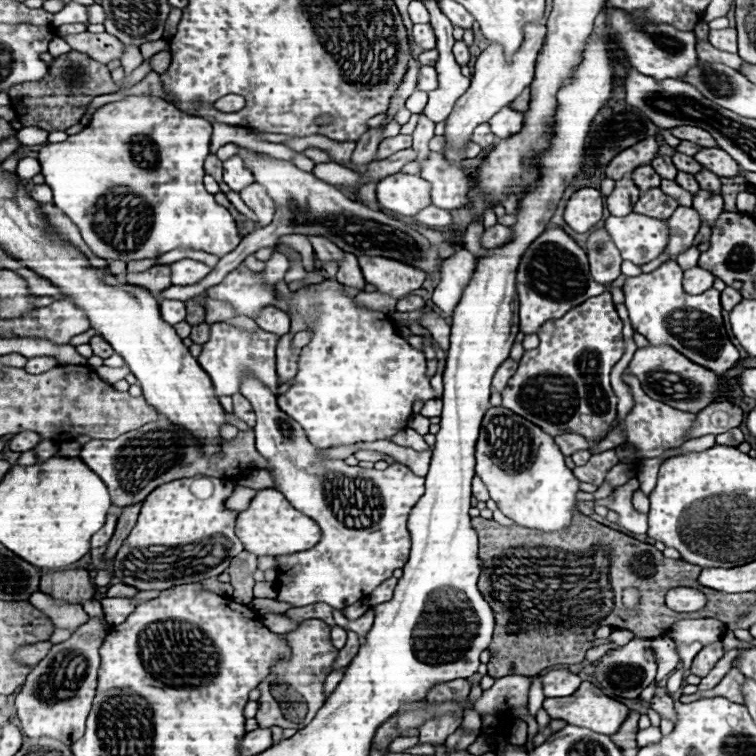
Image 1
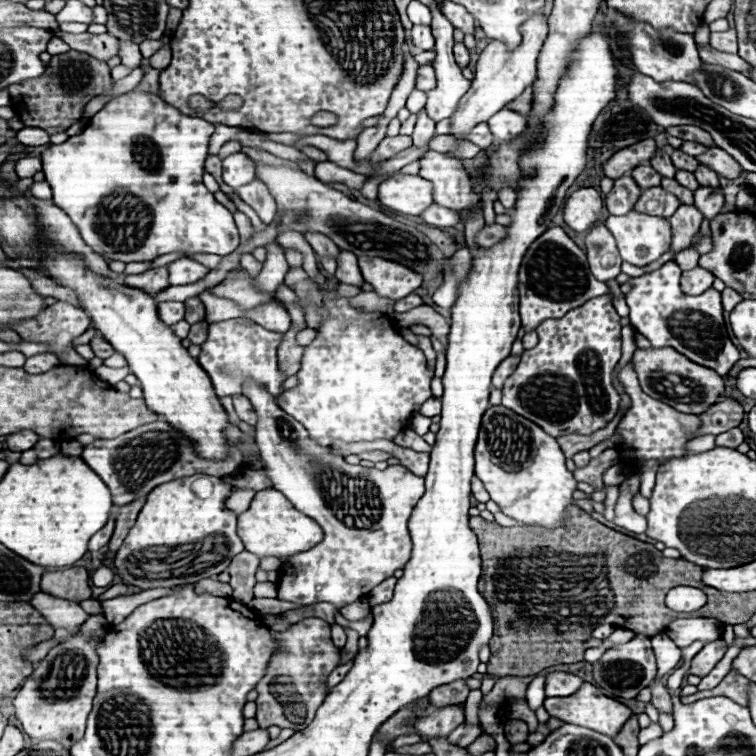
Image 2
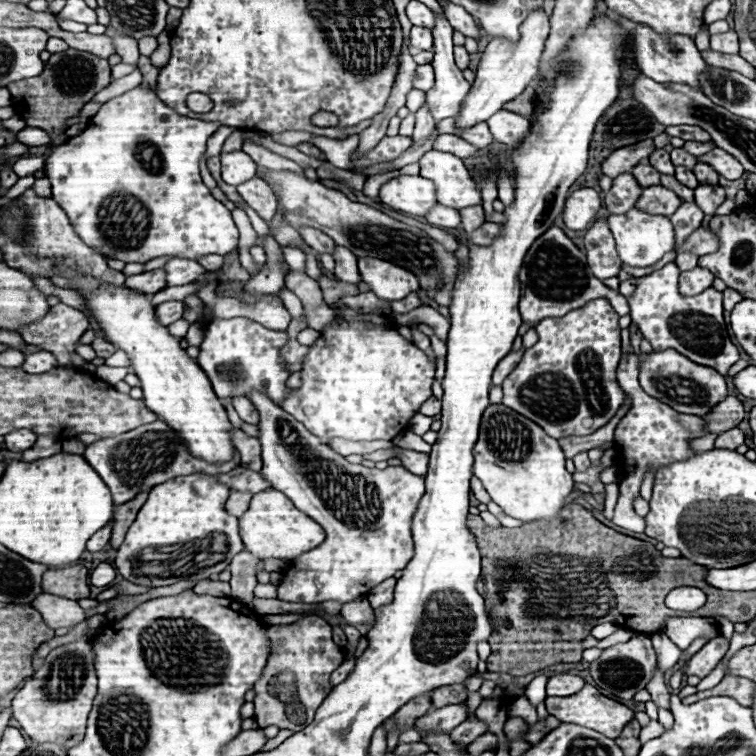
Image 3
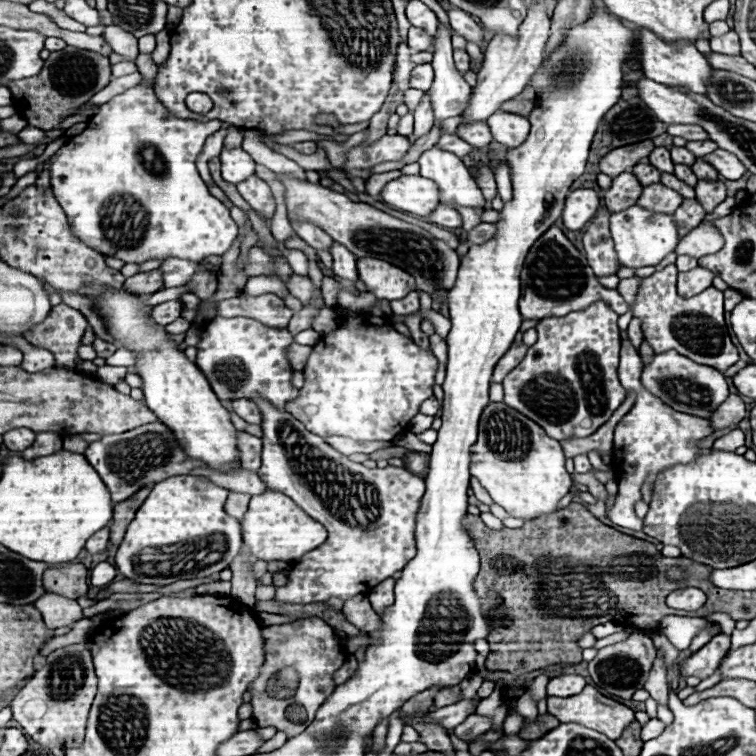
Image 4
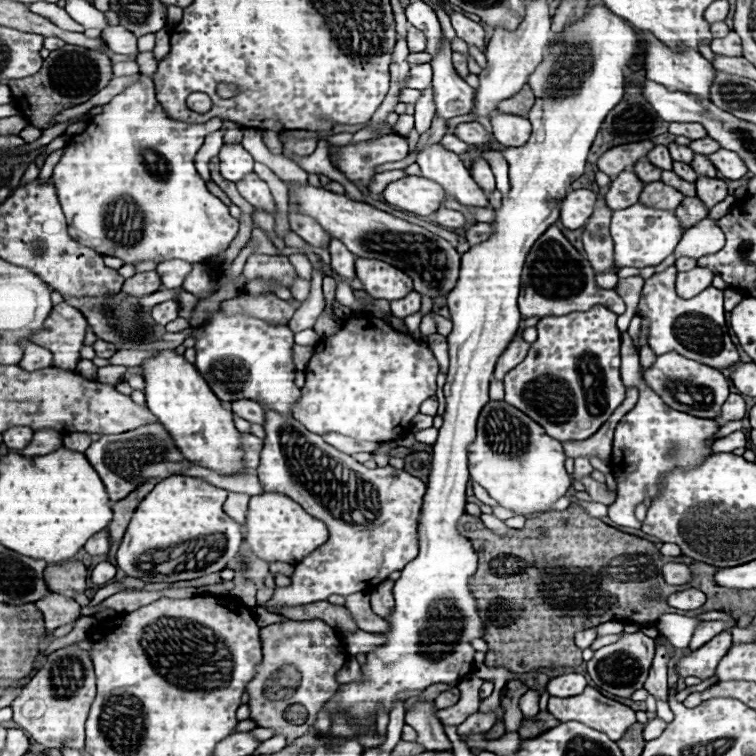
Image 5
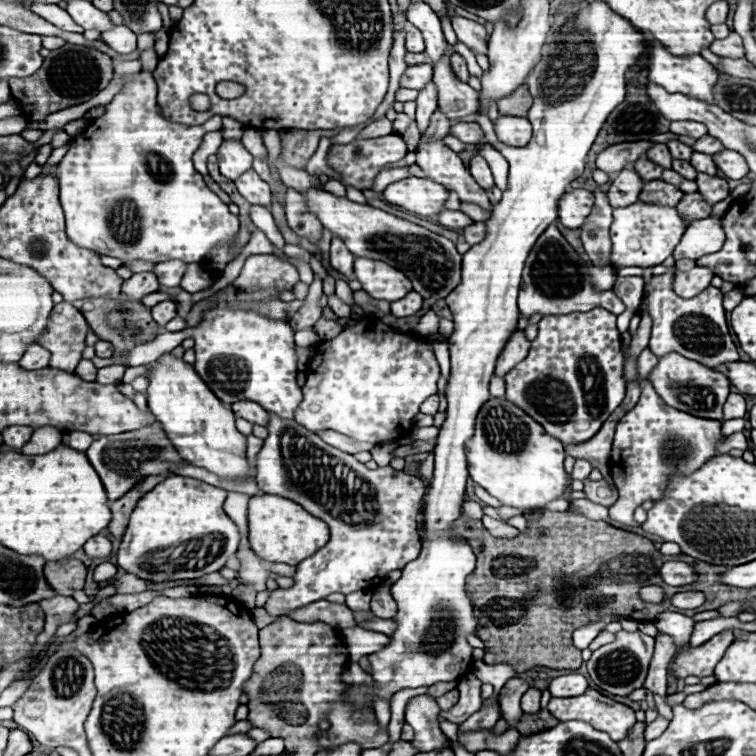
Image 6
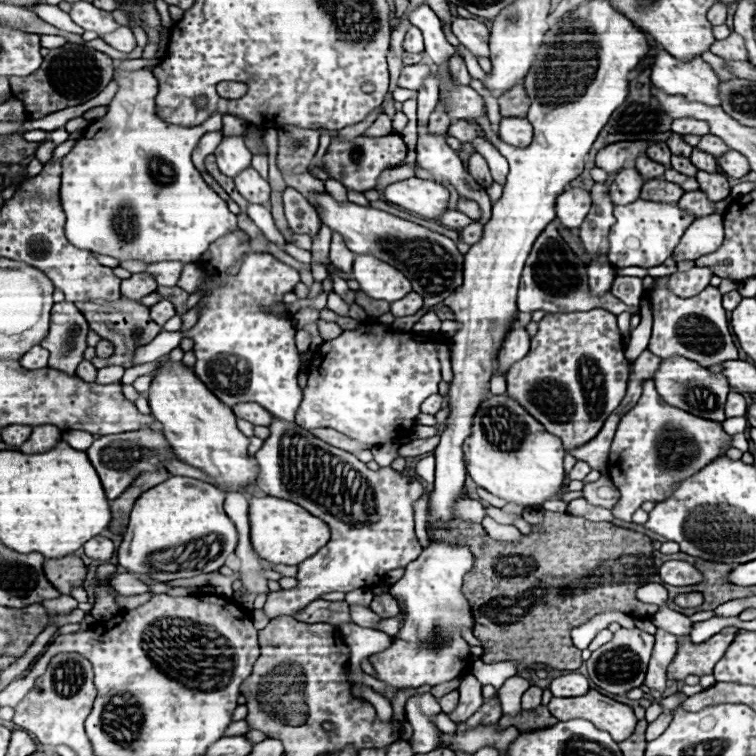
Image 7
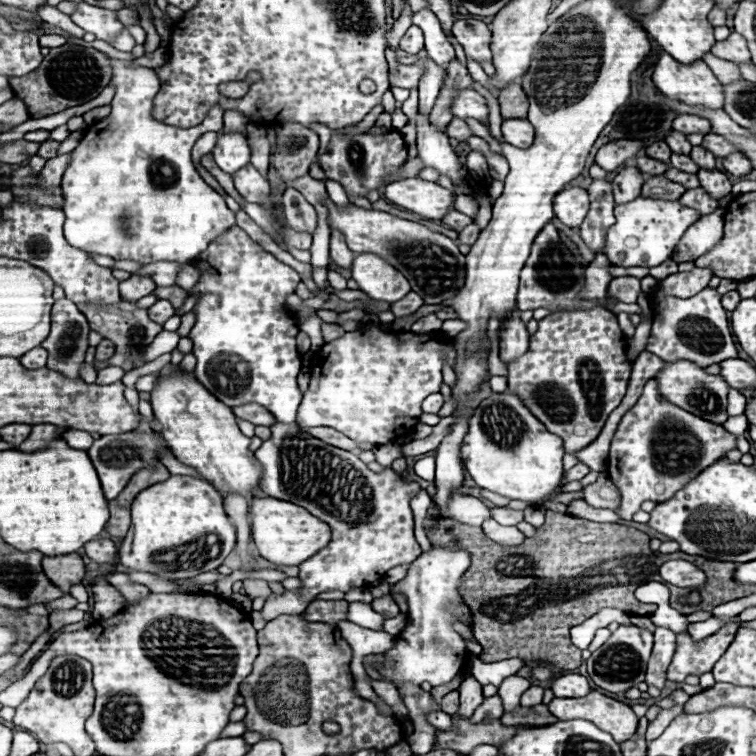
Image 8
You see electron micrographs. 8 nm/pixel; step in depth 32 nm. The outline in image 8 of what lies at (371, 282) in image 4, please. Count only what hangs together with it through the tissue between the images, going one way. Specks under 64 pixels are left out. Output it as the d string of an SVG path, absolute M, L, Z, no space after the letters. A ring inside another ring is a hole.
M356 256L352 262L352 278L358 282L358 288L374 300L396 302L410 292L410 282L396 272L380 256Z

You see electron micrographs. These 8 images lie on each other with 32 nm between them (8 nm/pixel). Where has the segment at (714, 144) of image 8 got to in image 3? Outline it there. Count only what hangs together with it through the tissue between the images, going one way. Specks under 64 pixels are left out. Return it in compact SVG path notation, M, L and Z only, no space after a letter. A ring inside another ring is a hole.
M686 142L682 148L684 148L688 154L692 154L692 156L702 156L702 154L710 152L710 150L714 148L714 144L702 144L702 142Z

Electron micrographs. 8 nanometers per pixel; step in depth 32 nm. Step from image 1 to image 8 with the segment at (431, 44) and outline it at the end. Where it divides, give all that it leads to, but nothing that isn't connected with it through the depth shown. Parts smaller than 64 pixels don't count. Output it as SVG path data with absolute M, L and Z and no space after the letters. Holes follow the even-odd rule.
M410 26L408 32L404 34L404 38L400 40L400 48L408 54L418 54L424 48L424 38L422 38L422 30L418 26Z

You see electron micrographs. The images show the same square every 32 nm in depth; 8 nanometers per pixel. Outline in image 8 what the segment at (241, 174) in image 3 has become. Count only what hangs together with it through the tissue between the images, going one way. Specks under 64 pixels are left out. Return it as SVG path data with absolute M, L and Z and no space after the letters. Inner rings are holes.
M220 132L218 144L212 150L216 164L220 166L222 172L226 174L236 174L240 168L250 164L250 148L246 144L246 136L244 134L224 134Z

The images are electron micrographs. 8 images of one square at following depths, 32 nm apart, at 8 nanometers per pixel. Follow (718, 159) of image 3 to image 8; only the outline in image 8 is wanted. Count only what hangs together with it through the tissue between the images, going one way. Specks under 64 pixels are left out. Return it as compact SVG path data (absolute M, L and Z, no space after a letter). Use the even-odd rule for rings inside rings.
M732 152L732 156L724 156L722 166L724 166L724 172L728 172L736 178L742 178L752 172L752 164L742 152Z

